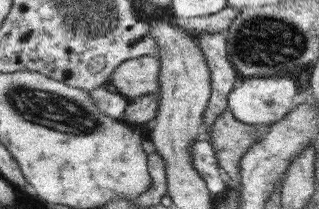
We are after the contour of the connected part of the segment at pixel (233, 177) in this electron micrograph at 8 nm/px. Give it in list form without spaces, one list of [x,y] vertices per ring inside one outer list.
[[[228,109],[218,113],[210,123],[210,144],[216,160],[225,169],[224,176],[228,181],[228,187],[235,191],[239,181],[238,161],[256,140],[249,132],[251,126],[253,125],[237,121]]]

